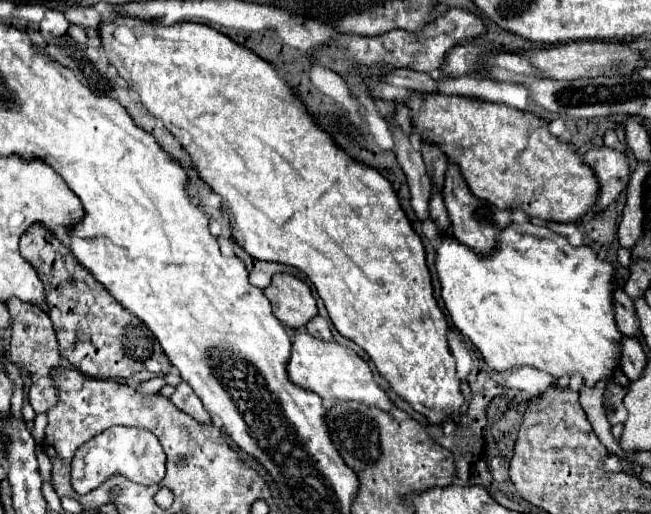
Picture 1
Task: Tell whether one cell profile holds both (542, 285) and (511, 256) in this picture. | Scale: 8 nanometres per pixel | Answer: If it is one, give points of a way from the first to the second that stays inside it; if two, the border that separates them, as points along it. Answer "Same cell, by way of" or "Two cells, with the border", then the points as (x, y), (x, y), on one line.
Same cell, by way of (530, 270)

